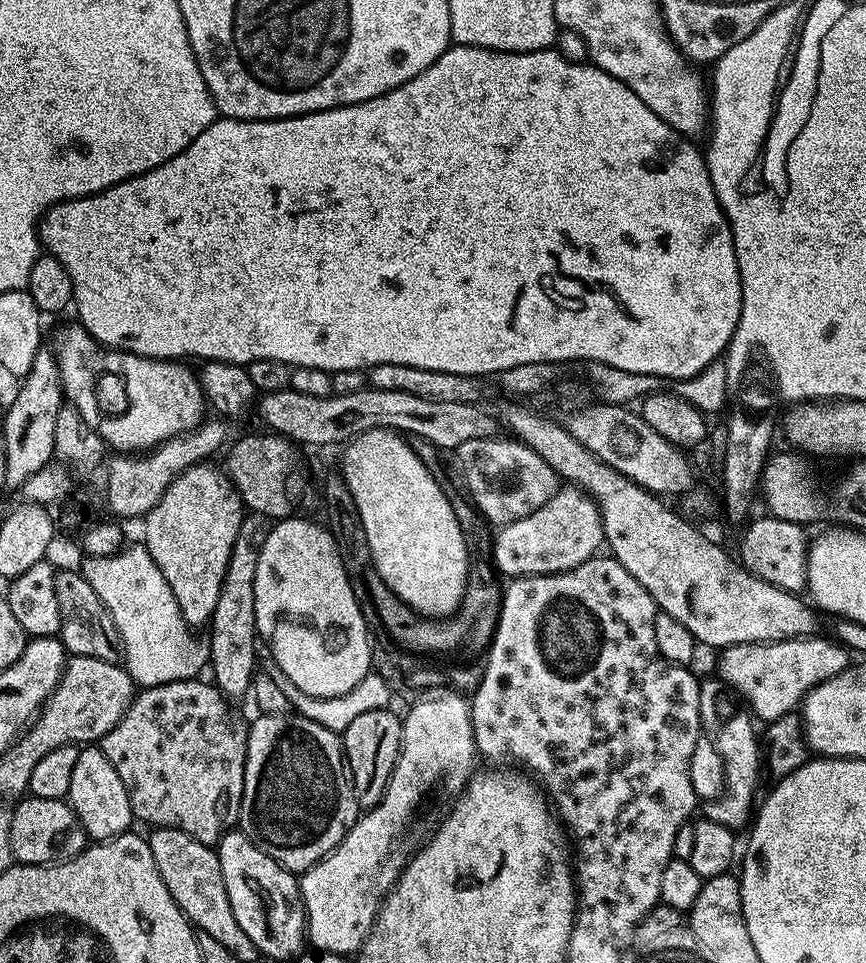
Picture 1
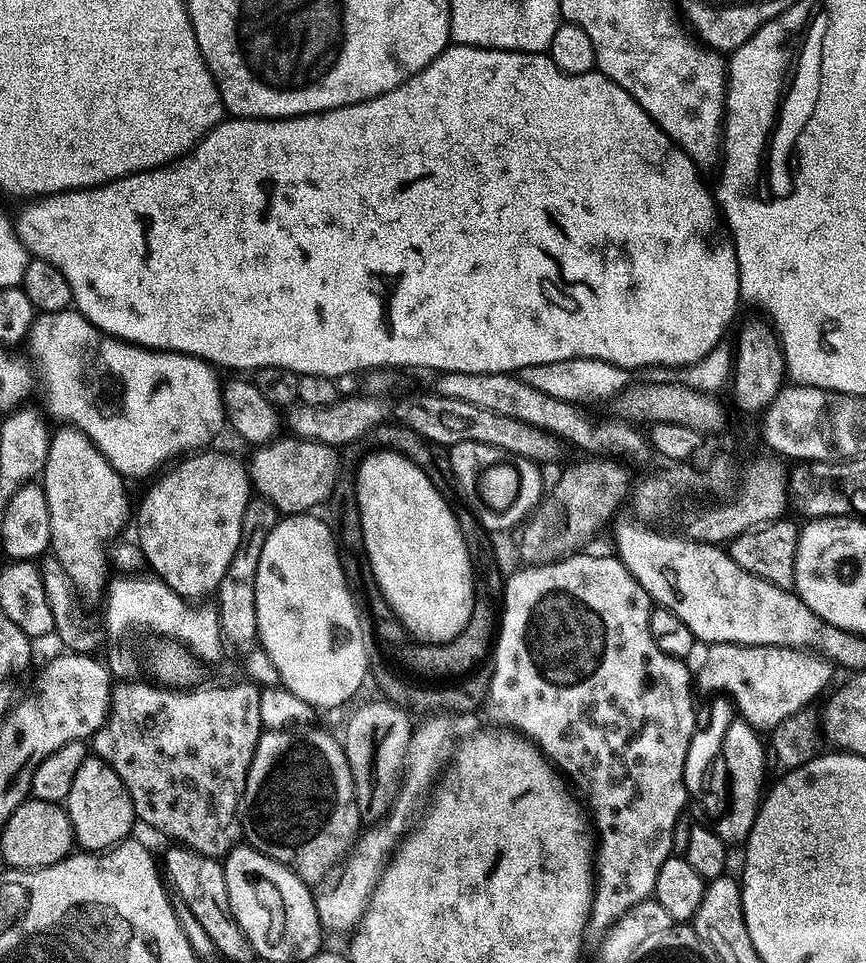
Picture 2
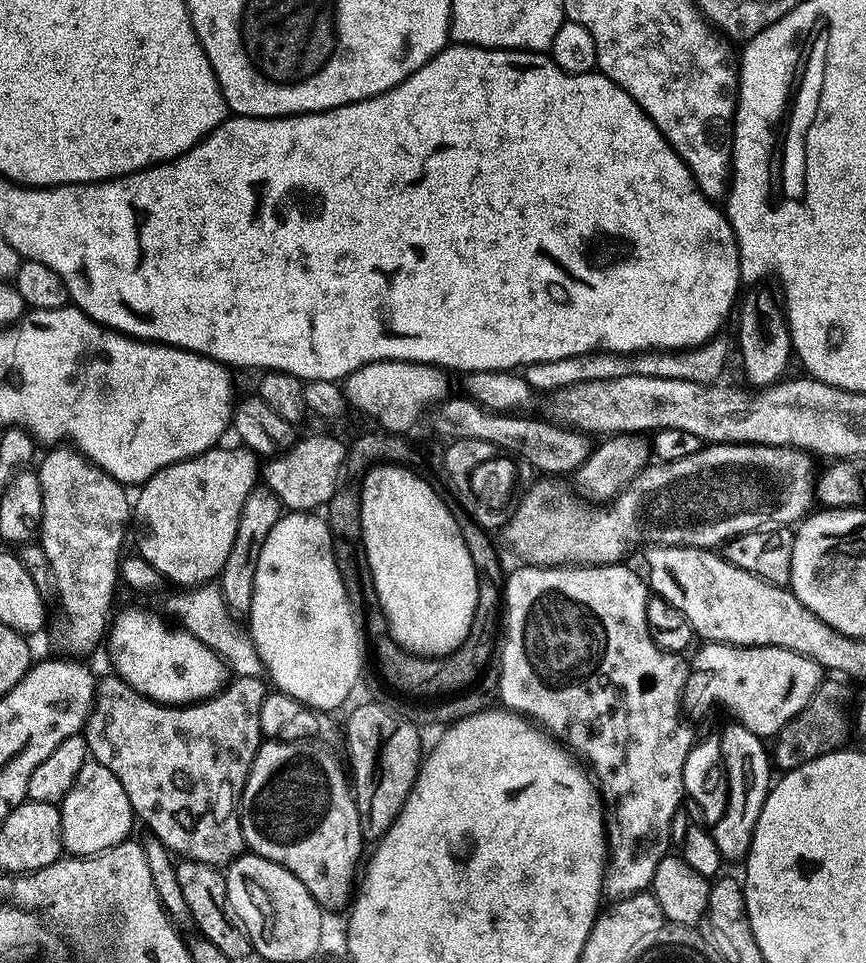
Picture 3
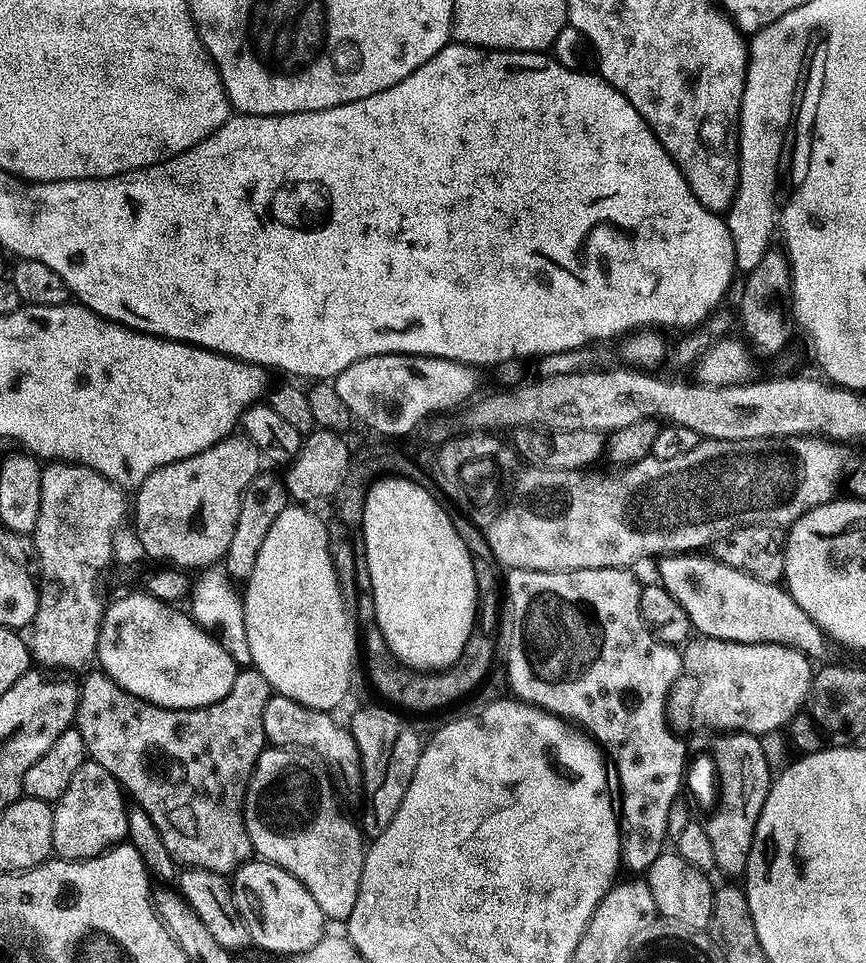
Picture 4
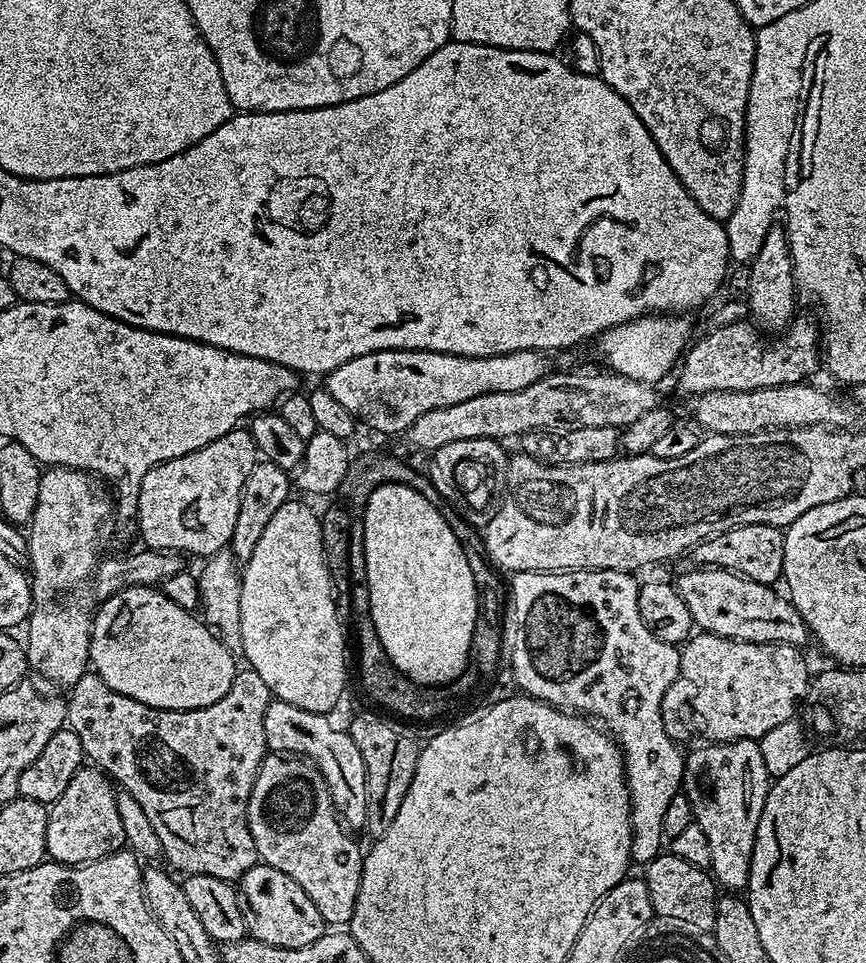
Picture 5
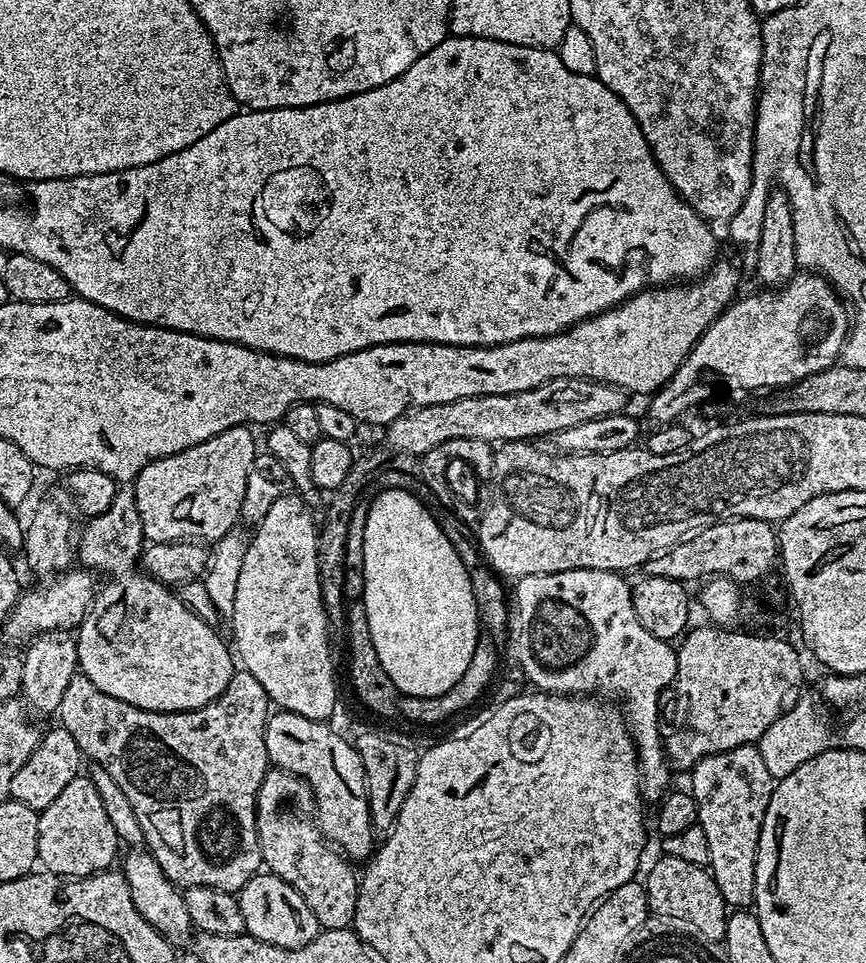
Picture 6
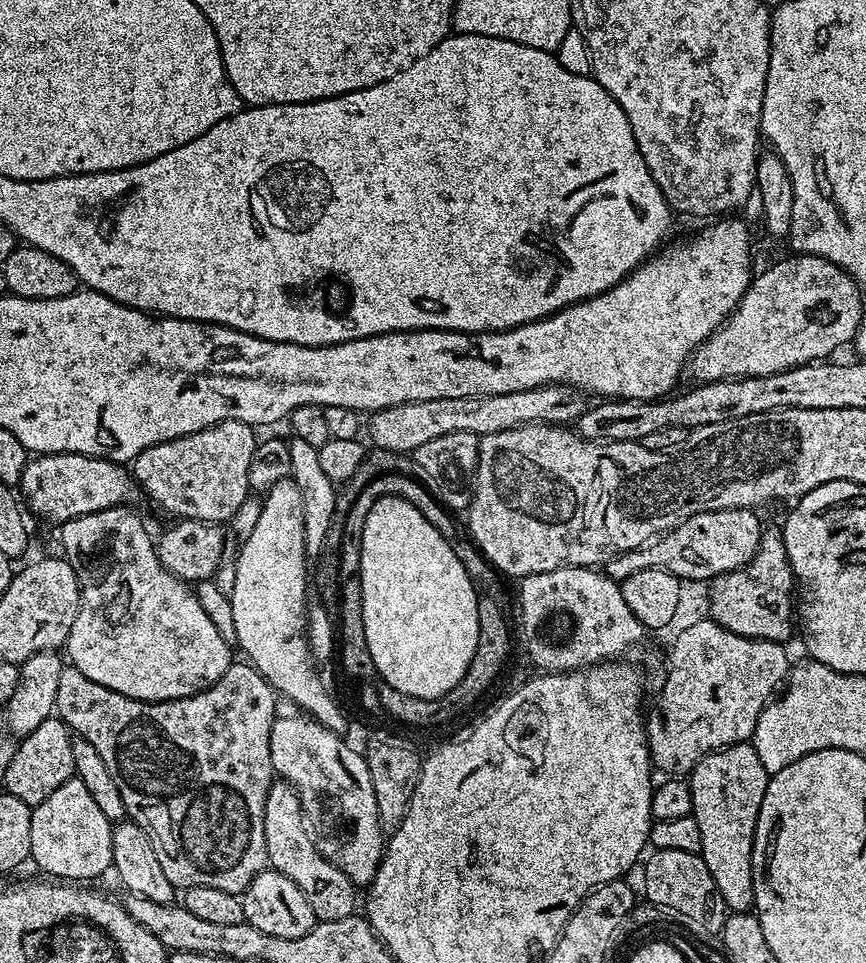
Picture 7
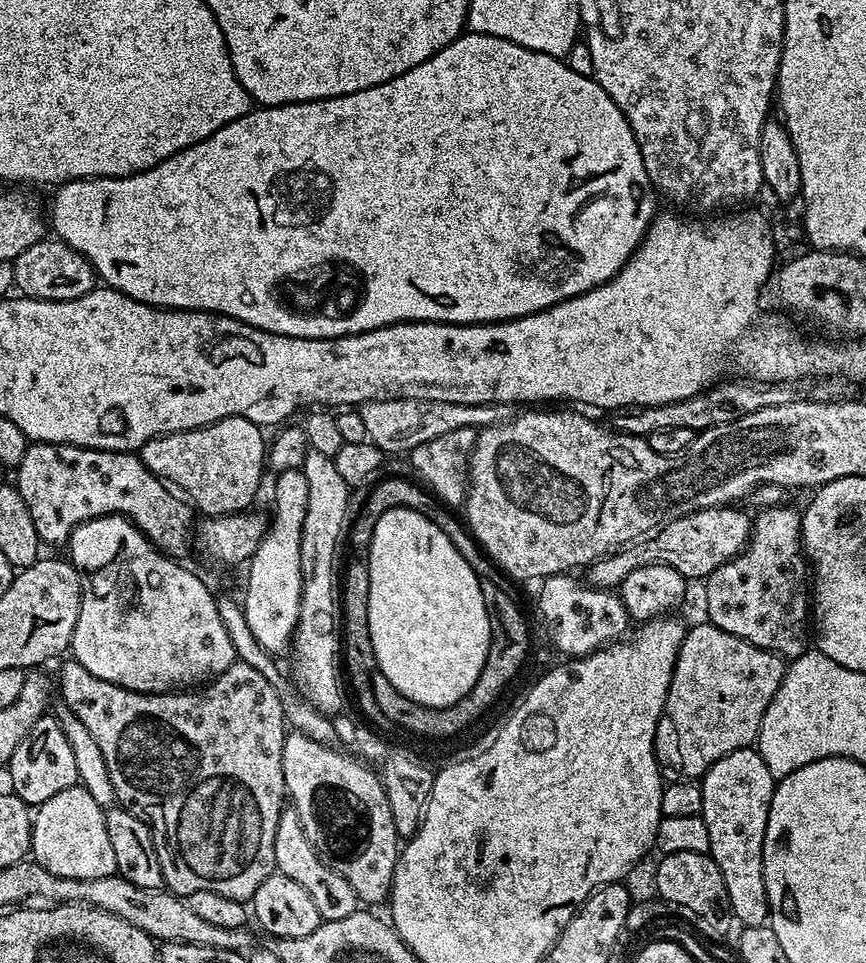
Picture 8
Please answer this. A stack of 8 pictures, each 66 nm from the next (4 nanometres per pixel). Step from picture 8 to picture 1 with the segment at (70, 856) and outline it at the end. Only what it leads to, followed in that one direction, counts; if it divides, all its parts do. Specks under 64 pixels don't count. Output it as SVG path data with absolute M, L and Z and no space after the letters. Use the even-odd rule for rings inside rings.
M84 746L77 751L66 800L76 813L85 837L93 841L103 841L113 834L129 831L133 827L134 817L128 791L126 786L122 786L122 778L118 778L118 770L110 766L110 758L106 758L103 747Z

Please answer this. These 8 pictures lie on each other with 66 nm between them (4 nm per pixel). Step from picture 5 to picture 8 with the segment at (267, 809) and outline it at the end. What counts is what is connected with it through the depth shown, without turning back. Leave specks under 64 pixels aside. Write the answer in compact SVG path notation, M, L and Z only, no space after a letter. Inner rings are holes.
M291 806L285 807L280 813L280 821L274 834L274 858L275 871L281 876L298 882L298 886L302 886L302 890L306 890L306 894L314 898L314 906L318 906L321 921L346 918L357 912L358 901L354 894L354 886L350 886L350 882L346 882L342 874L330 870L330 866L326 866L326 862L318 858L314 846L310 846L306 838L296 809Z

